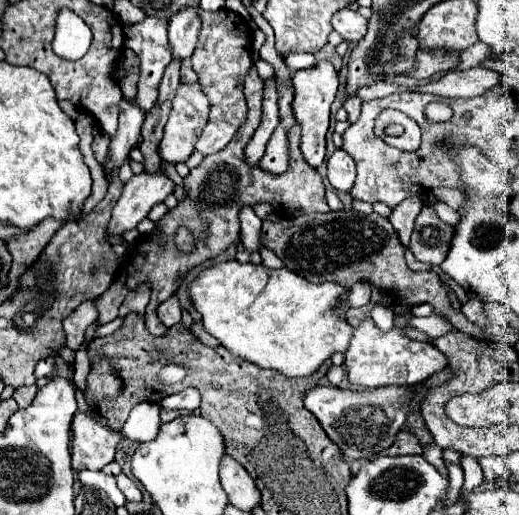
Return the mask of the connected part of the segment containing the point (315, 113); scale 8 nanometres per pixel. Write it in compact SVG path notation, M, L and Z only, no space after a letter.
M323 60L315 68L297 70L293 74L293 86L295 86L293 110L295 110L297 122L303 130L301 152L303 152L305 162L309 162L313 168L317 168L325 160L325 134L329 128L329 108L331 108L335 94L337 94L337 88L339 88L339 74L335 72L331 62Z

